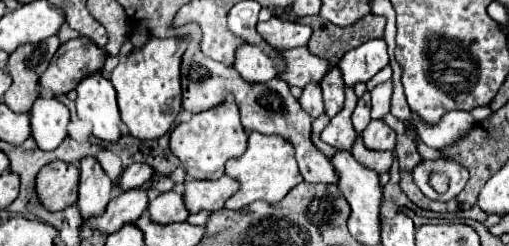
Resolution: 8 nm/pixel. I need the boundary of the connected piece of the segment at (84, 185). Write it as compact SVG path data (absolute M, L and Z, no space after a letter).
M93 157L81 159L81 183L79 183L79 199L77 207L81 211L83 221L103 215L111 201L113 183L101 169L99 161Z

